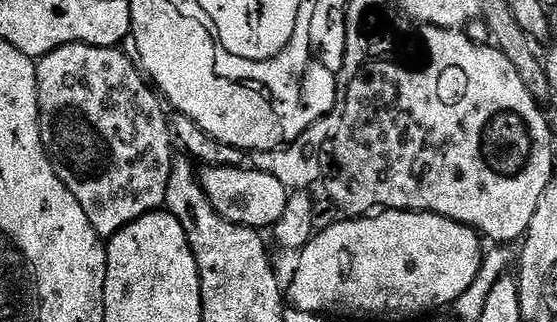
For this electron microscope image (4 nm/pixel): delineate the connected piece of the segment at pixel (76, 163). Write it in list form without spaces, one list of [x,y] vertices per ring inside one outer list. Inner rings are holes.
[[[68,38],[62,42],[56,42],[28,59],[29,75],[33,80],[33,98],[36,99],[38,107],[43,108],[43,149],[45,157],[49,160],[49,166],[53,169],[53,175],[77,197],[79,204],[83,204],[90,218],[105,232],[114,230],[127,215],[141,210],[144,206],[152,206],[162,201],[161,189],[165,183],[167,163],[167,131],[165,132],[161,127],[161,114],[157,111],[152,96],[149,95],[150,83],[143,77],[134,59],[128,53],[125,55],[123,51],[116,50],[117,48],[116,45],[107,42],[84,42],[78,38]]]

